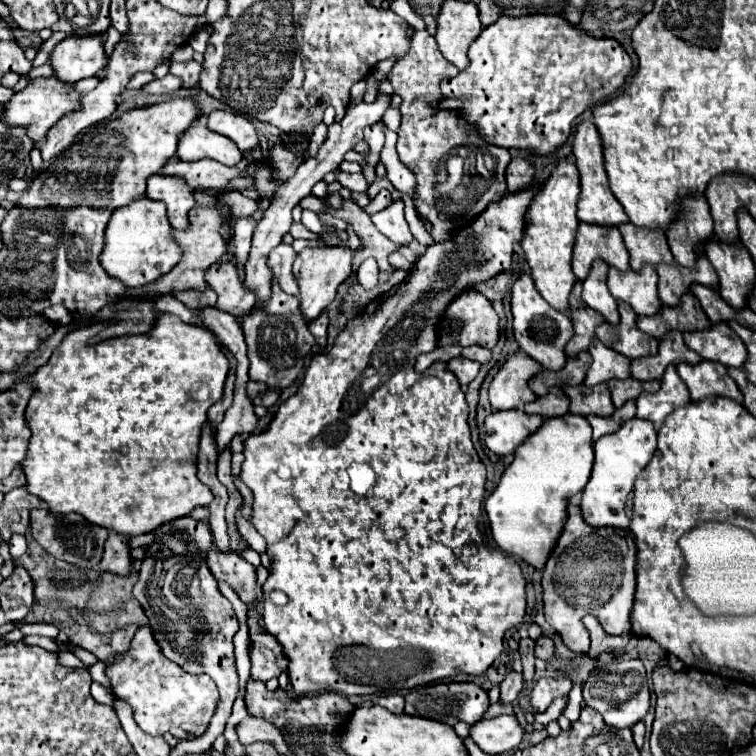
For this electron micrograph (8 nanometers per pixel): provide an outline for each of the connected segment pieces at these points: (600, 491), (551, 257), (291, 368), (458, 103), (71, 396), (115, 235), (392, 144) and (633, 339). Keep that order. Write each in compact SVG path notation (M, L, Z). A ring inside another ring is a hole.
M634 417L628 423L624 423L618 431L602 435L594 443L594 469L592 477L586 483L582 491L582 517L592 527L618 527L626 529L630 525L630 519L624 513L624 505L628 495L634 489L634 481L640 475L642 467L648 465L656 451L656 427L652 421Z
M568 159L558 161L554 171L540 185L540 191L534 195L526 211L522 249L530 265L530 275L534 279L538 293L558 311L566 311L568 295L572 291L572 285L576 283L576 277L570 271L570 259L578 229L578 217L576 217L576 203L580 191L578 179L580 177L576 165L572 165Z
M274 281L270 303L266 303L266 307L254 307L254 311L250 311L250 315L242 321L242 331L248 345L250 379L264 381L270 387L262 397L255 398L252 403L254 406L261 405L270 409L280 397L278 389L286 389L300 375L300 371L304 371L304 359L314 345L314 337L310 335L298 311L298 299L286 295Z
M526 15L526 17L518 17L518 19L498 19L496 23L492 23L490 27L486 27L482 31L482 35L478 35L478 39L470 45L470 51L468 51L468 57L470 57L470 65L460 71L456 77L452 79L442 79L440 81L440 89L442 89L442 99L444 101L438 101L434 107L436 109L450 109L450 111L456 111L468 125L472 125L476 129L476 133L490 145L498 145L498 147L506 147L506 149L526 149L530 153L536 153L536 155L546 155L546 153L552 153L556 147L560 147L562 143L566 143L566 139L570 137L570 131L572 131L572 123L574 119L586 109L586 107L594 107L602 101L606 101L608 97L616 95L620 91L620 87L624 85L626 77L630 75L632 71L632 61L628 57L628 53L624 51L624 47L616 41L616 39L594 39L590 35L586 35L582 29L576 29L572 25L566 23L566 19L560 19L560 15ZM572 83L582 83L584 87L580 89L572 89Z
M162 313L154 325L154 329L150 329L144 335L122 335L122 337L112 337L106 339L98 345L88 345L86 341L93 337L102 329L111 325L113 322L98 322L90 326L70 331L64 341L54 349L50 361L42 367L38 367L32 375L30 375L30 385L34 389L30 403L26 407L26 423L32 431L30 437L30 445L28 445L28 455L26 459L20 463L22 471L26 473L26 489L28 493L36 495L38 499L48 503L48 511L54 515L66 515L66 513L78 513L82 517L86 517L90 523L96 523L100 527L112 529L120 535L128 535L128 537L136 537L142 533L148 533L150 529L156 529L168 521L186 517L192 513L194 507L198 505L208 505L212 501L212 493L210 489L196 477L196 453L198 453L198 441L200 441L200 427L206 421L206 411L210 409L210 405L214 405L220 397L222 397L222 389L224 389L224 381L228 375L228 359L222 353L220 345L216 343L216 337L208 331L202 329L198 325L186 325L180 317L170 315L170 313Z
M138 199L120 207L110 217L106 227L106 247L102 251L102 267L126 287L148 285L166 275L182 257L178 243L174 243L172 227L166 219L166 205L152 199Z
M384 129L384 137L386 137L386 143L384 143L384 149L382 149L380 157L382 157L382 163L386 167L388 179L396 189L412 195L412 187L416 185L416 179L410 173L410 169L406 169L406 165L400 163L398 155L396 155L396 139L398 139L398 135L396 135L396 131Z
M618 301L618 311L620 311L620 323L618 325L608 325L608 323L598 325L596 337L606 347L612 347L614 351L626 355L628 359L654 355L654 351L658 351L658 339L642 333L636 327L638 315L630 311L628 303Z

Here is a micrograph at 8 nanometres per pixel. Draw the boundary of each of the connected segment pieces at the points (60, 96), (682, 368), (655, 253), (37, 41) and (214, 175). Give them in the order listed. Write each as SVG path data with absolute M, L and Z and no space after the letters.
M58 77L48 79L34 79L26 85L26 89L12 95L12 99L2 109L2 121L10 127L24 127L26 135L30 135L32 143L42 143L46 137L46 131L58 123L58 119L70 111L76 111L80 107L78 97L72 93L72 89L62 83Z
M702 359L696 365L680 363L678 373L688 387L692 401L698 401L702 397L722 395L742 403L742 393L738 391L738 385L726 373L726 367L722 363L714 363L706 359Z
M622 223L620 233L630 253L630 267L634 271L638 271L644 263L674 263L674 257L670 255L670 247L666 243L666 235L660 227L648 229L634 223Z
M12 29L12 31L14 31L14 37L16 37L16 43L20 43L24 51L30 49L30 47L34 47L36 51L40 51L40 47L42 47L44 41L40 39L38 33L28 33L24 29Z
M194 161L194 163L166 163L164 167L166 175L176 175L186 179L186 183L192 189L206 189L206 191L230 191L230 181L238 177L248 177L246 171L240 171L236 167L226 167L222 163L214 161Z

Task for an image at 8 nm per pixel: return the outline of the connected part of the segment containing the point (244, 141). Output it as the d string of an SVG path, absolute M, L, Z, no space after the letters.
M212 111L208 117L208 127L234 139L240 151L254 151L260 145L254 125L244 115L236 115L232 111Z

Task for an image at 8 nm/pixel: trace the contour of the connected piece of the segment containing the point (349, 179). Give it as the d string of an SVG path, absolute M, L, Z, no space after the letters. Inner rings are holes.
M340 173L340 175L336 175L336 181L338 181L342 187L350 189L350 191L358 191L358 193L366 193L366 191L368 191L368 183L366 183L366 179L364 179L362 173L356 173L356 175Z

